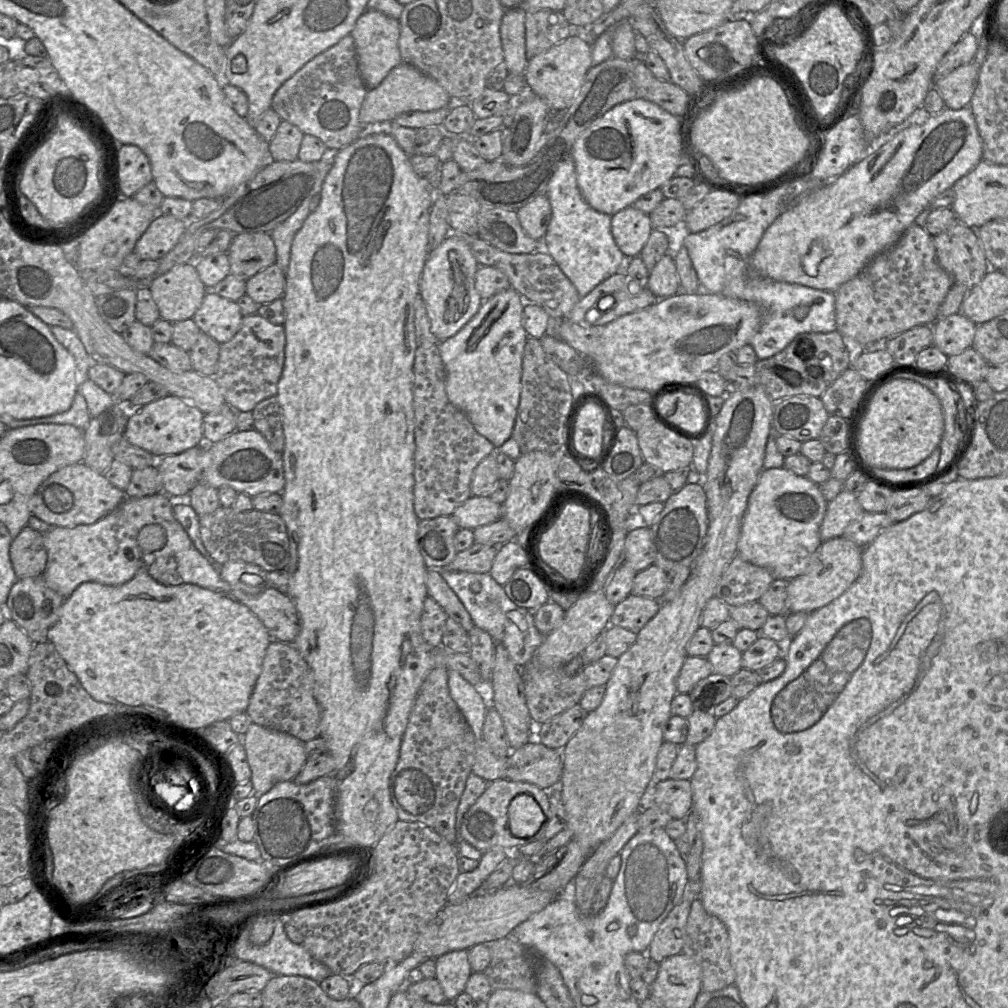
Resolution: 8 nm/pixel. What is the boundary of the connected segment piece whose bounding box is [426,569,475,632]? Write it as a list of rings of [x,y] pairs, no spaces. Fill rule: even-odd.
[[[427,569],[426,587],[428,596],[431,596],[448,617],[460,624],[465,631],[468,632],[475,626],[460,599],[443,579],[440,570]]]

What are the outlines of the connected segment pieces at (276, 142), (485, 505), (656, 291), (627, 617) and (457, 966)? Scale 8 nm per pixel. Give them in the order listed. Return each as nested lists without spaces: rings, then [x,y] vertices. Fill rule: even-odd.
[[[282,120],[277,131],[269,142],[269,151],[273,161],[295,161],[304,134],[299,128]]]
[[[472,495],[455,509],[452,518],[459,528],[473,530],[502,518],[502,504],[490,497]]]
[[[665,254],[649,272],[648,289],[658,298],[667,298],[680,291],[680,280],[673,256]]]
[[[630,594],[618,603],[610,618],[611,626],[619,626],[638,633],[661,607],[661,601]]]
[[[455,950],[443,954],[435,959],[436,976],[440,983],[447,1002],[464,992],[466,983],[472,973],[468,961],[467,950]]]

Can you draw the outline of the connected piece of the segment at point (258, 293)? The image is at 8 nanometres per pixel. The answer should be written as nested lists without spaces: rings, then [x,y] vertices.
[[[274,263],[246,281],[246,294],[259,305],[267,304],[282,298],[285,283],[285,272]]]

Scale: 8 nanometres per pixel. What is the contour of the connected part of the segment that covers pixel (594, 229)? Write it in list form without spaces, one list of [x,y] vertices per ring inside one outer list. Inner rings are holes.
[[[571,154],[559,163],[548,183],[546,195],[552,215],[541,247],[553,258],[582,298],[615,274],[623,261],[624,254],[616,245],[611,232],[611,216],[593,209],[582,197]]]

